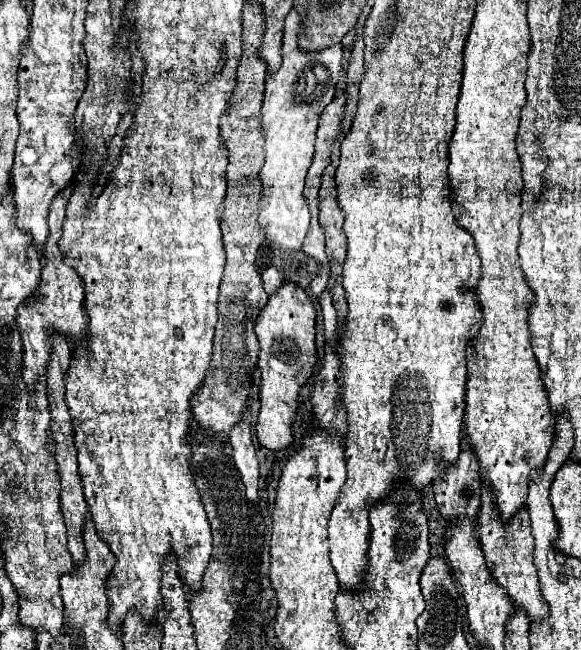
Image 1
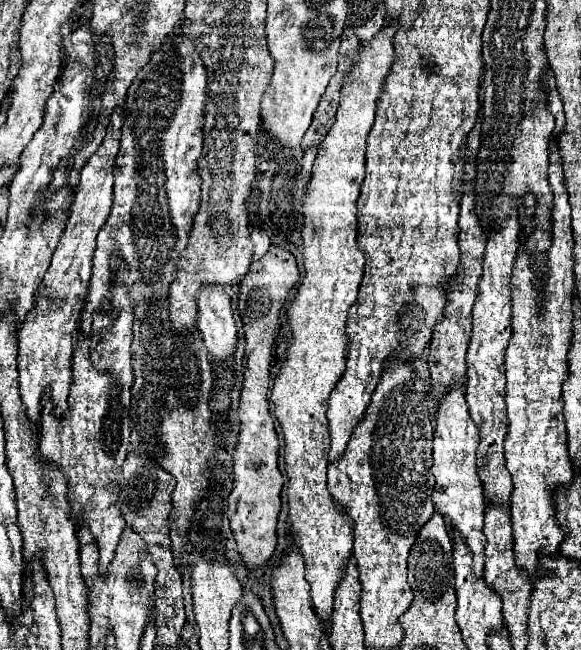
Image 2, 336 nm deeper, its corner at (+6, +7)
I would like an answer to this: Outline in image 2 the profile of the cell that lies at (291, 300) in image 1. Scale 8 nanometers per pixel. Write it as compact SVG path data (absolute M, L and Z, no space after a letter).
M272 244L262 258L256 258L250 264L248 274L240 280L240 292L238 292L238 314L244 322L246 352L244 352L244 366L242 366L244 384L242 384L240 406L238 406L240 434L238 434L238 444L234 448L234 454L232 454L234 488L228 496L228 518L230 518L230 528L234 532L234 538L238 542L238 552L250 570L262 568L266 560L272 558L274 548L276 548L276 520L280 514L280 490L282 490L284 478L278 472L278 436L276 436L274 420L272 420L270 406L268 406L268 384L270 384L270 362L274 356L274 340L276 340L276 330L280 322L280 308L284 306L298 278L300 278L300 272L296 266L296 258L288 250Z

